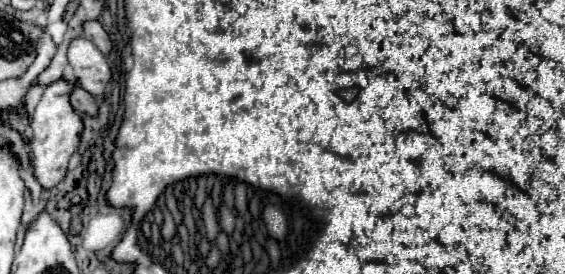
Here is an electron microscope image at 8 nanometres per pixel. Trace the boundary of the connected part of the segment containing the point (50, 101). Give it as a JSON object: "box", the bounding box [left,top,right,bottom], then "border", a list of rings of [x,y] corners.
{"box":[28,80,82,190],"border":[[[58,80],[54,84],[50,84],[44,90],[44,94],[42,94],[42,98],[40,98],[40,102],[38,102],[32,118],[30,118],[30,126],[34,130],[32,140],[28,142],[30,152],[32,152],[30,164],[32,164],[34,178],[46,190],[54,188],[66,176],[68,160],[70,160],[72,152],[78,150],[78,144],[80,144],[82,120],[80,120],[78,112],[72,110],[70,100],[68,100],[72,88],[74,88],[74,84],[66,82],[66,80]]]}

